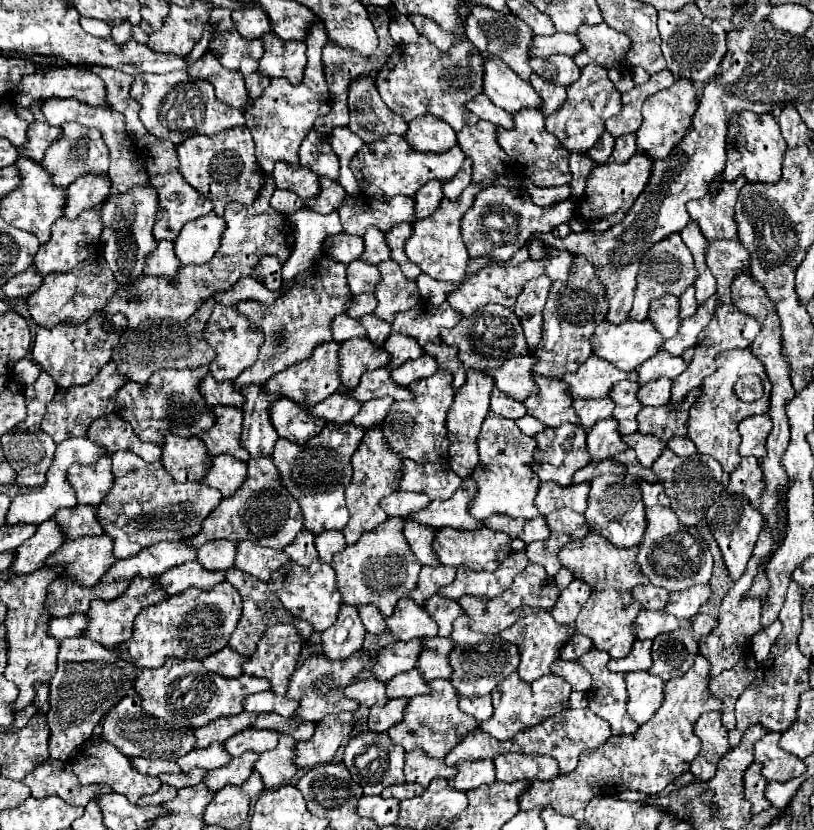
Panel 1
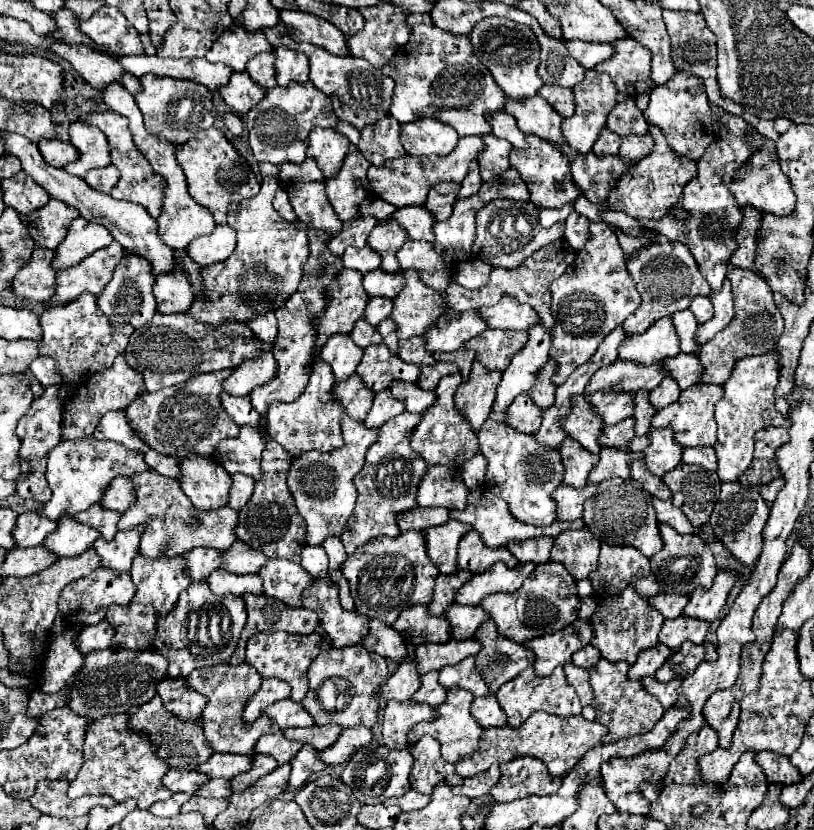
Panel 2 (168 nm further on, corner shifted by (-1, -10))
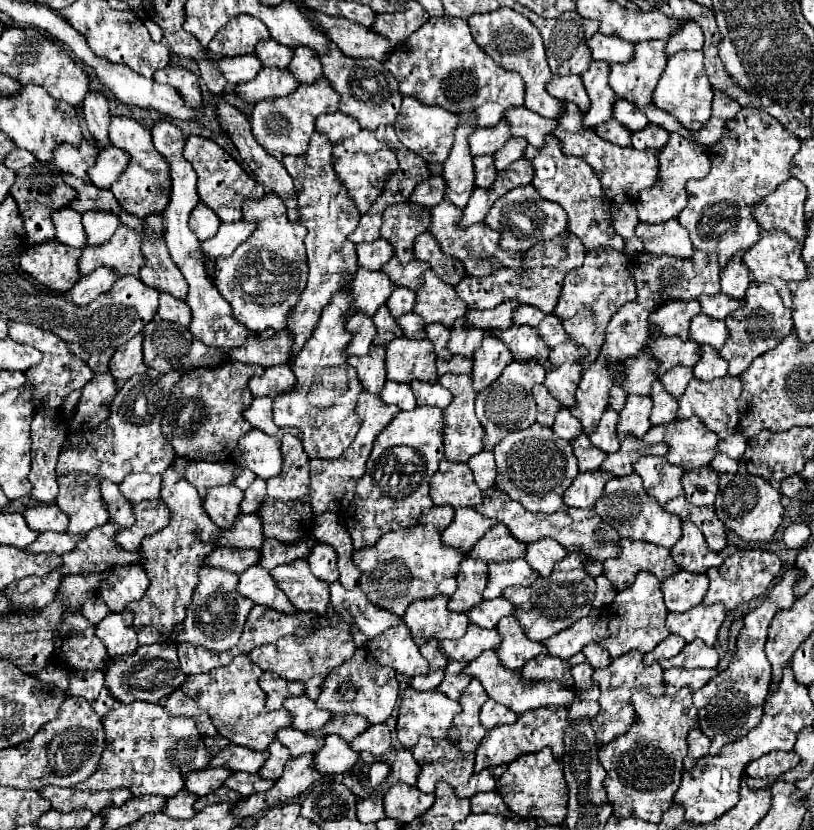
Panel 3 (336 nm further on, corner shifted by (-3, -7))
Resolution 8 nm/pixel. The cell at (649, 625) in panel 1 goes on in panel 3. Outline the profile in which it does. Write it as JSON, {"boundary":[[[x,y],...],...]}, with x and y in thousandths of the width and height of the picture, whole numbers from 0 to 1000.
{"boundary":[[[878,727],[878,729],[856,729],[842,739],[822,739],[819,741],[819,755],[824,763],[837,765],[844,775],[861,770],[869,777],[878,777],[881,775],[881,765],[883,765],[883,755],[891,748],[891,731],[888,727]]]}

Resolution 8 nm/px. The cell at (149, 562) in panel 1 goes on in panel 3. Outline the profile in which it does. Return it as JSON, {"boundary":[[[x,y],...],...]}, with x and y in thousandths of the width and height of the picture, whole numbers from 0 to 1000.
{"boundary":[[[267,659],[254,673],[252,681],[279,686],[286,690],[299,690],[301,686],[316,681],[321,666],[316,661],[289,661],[289,659]]]}

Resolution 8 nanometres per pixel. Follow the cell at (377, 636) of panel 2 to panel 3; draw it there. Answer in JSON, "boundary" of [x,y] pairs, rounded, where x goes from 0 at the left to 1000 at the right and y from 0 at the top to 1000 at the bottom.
{"boundary":[[[495,751],[478,755],[463,770],[458,770],[458,784],[468,801],[485,806],[502,818],[527,811],[525,794],[515,787],[515,780]]]}

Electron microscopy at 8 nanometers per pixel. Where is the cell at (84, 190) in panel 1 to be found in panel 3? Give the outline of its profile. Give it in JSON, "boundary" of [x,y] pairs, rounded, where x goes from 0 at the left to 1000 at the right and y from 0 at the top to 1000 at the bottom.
{"boundary":[[[131,175],[129,180],[122,182],[119,196],[109,204],[109,216],[114,223],[134,228],[156,199],[158,199],[158,184],[141,175]]]}

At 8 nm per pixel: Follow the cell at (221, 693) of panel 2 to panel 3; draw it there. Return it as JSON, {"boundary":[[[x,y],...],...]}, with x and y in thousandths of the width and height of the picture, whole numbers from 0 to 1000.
{"boundary":[[[289,789],[276,804],[264,804],[252,813],[232,813],[232,820],[227,820],[222,833],[227,833],[247,857],[259,859],[259,866],[274,888],[281,888],[291,898],[326,905],[340,888],[340,881],[357,873],[360,861],[353,854],[330,857],[326,852],[326,835],[318,828],[318,816],[321,806],[303,789]]]}

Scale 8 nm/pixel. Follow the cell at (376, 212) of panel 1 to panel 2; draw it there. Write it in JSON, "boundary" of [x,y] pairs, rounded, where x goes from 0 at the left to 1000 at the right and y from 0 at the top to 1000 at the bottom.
{"boundary":[[[520,248],[488,251],[478,263],[466,265],[466,270],[475,270],[475,267],[488,267],[505,289],[532,292],[532,284],[529,284],[532,265],[529,265],[529,258]]]}

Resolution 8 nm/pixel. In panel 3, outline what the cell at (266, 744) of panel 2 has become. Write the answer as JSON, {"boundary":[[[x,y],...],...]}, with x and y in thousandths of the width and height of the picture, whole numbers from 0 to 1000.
{"boundary":[[[360,876],[345,878],[345,883],[340,883],[340,890],[353,902],[357,902],[360,912],[375,910],[375,907],[387,907],[399,895],[399,888],[385,888],[385,886],[377,886],[372,881],[367,881],[367,878],[360,878]]]}

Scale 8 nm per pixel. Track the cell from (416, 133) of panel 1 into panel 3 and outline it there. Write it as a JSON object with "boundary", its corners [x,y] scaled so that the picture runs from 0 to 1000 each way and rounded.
{"boundary":[[[495,117],[493,136],[488,139],[488,146],[483,148],[490,170],[517,187],[525,196],[547,196],[552,189],[552,182],[557,177],[557,155],[561,153],[564,139],[537,129],[537,127],[522,127],[510,117]]]}

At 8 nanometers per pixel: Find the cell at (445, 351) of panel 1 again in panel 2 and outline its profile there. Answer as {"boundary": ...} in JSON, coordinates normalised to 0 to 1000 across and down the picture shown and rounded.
{"boundary":[[[566,419],[566,422],[554,424],[554,427],[549,427],[549,424],[534,424],[532,429],[534,429],[537,434],[542,434],[542,436],[557,436],[557,439],[561,439],[564,451],[569,453],[569,458],[574,458],[576,448],[579,448],[581,431],[584,431],[584,424],[574,424],[574,422]]]}

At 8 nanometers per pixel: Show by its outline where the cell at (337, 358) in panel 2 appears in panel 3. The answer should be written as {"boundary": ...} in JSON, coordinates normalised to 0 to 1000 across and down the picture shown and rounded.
{"boundary":[[[441,375],[426,387],[426,396],[434,401],[434,411],[429,413],[426,425],[429,428],[448,428],[463,404],[463,394],[461,394],[458,384]]]}

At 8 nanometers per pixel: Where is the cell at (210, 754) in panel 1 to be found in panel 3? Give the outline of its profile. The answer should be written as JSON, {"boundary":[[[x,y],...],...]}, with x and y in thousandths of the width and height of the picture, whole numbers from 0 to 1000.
{"boundary":[[[284,895],[262,912],[262,924],[276,924],[284,929],[301,929],[301,931],[318,931],[328,912],[330,912],[330,905],[318,907],[318,905]]]}

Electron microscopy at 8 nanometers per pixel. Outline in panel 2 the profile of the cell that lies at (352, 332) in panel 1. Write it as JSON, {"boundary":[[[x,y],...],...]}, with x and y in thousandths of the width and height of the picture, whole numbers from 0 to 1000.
{"boundary":[[[441,383],[439,388],[436,388],[436,395],[431,398],[431,410],[436,412],[436,414],[441,414],[443,419],[451,419],[451,417],[456,417],[456,414],[466,414],[468,412],[468,405],[466,405],[466,400],[461,400],[461,393],[456,393],[456,390],[451,390],[446,383]]]}

